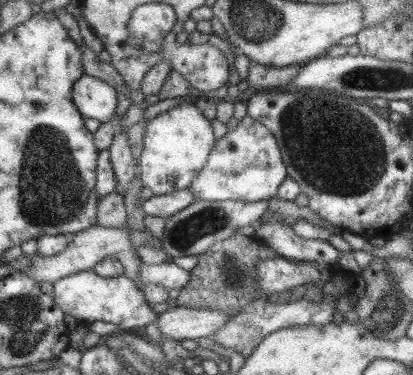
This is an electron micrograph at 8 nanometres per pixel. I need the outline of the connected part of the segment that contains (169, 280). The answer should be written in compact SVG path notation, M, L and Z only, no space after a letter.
M172 261L170 263L160 263L159 265L145 265L141 263L139 276L140 283L143 286L147 283L153 283L161 285L167 290L172 288L177 290L189 282L190 271L179 268Z

